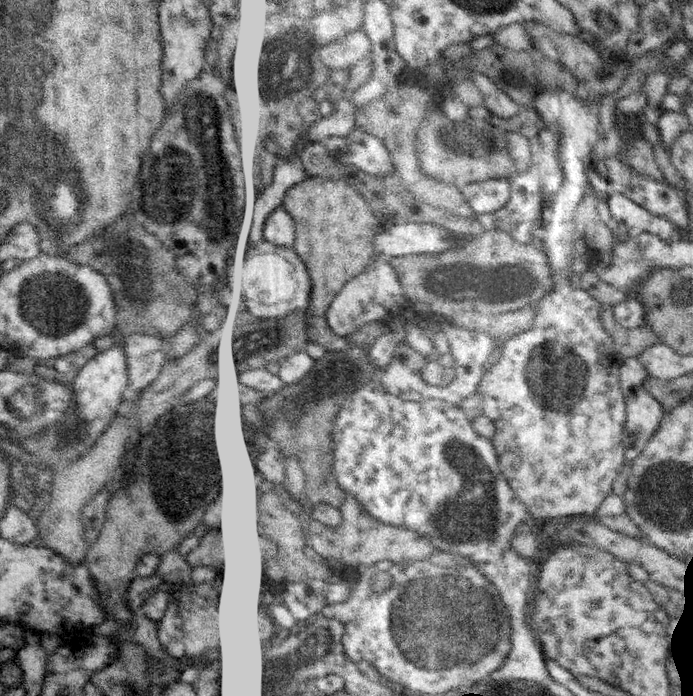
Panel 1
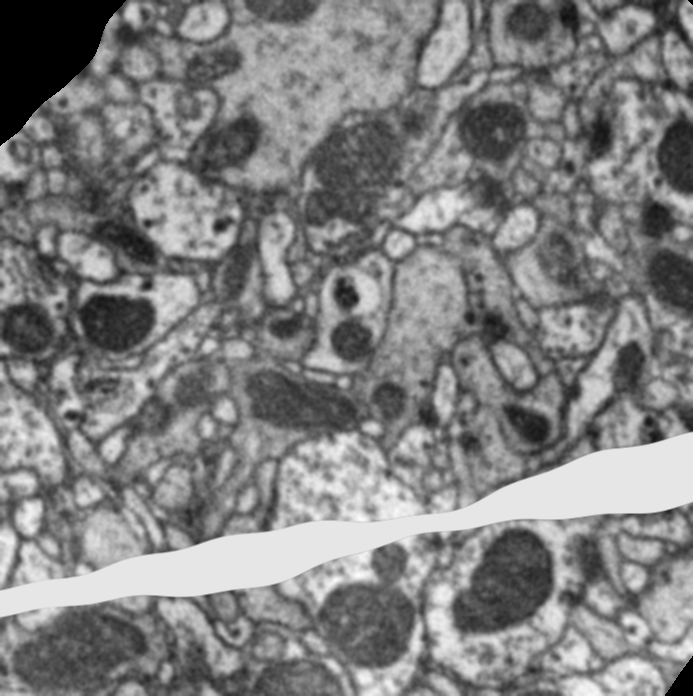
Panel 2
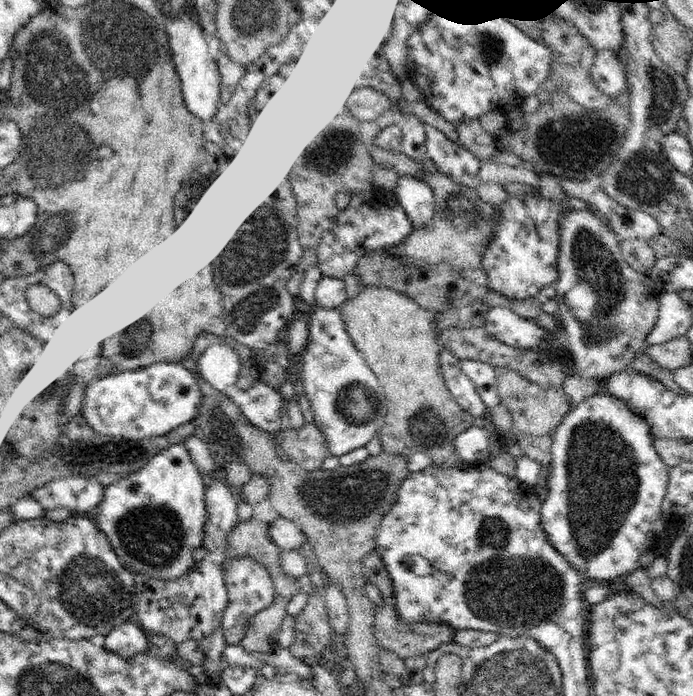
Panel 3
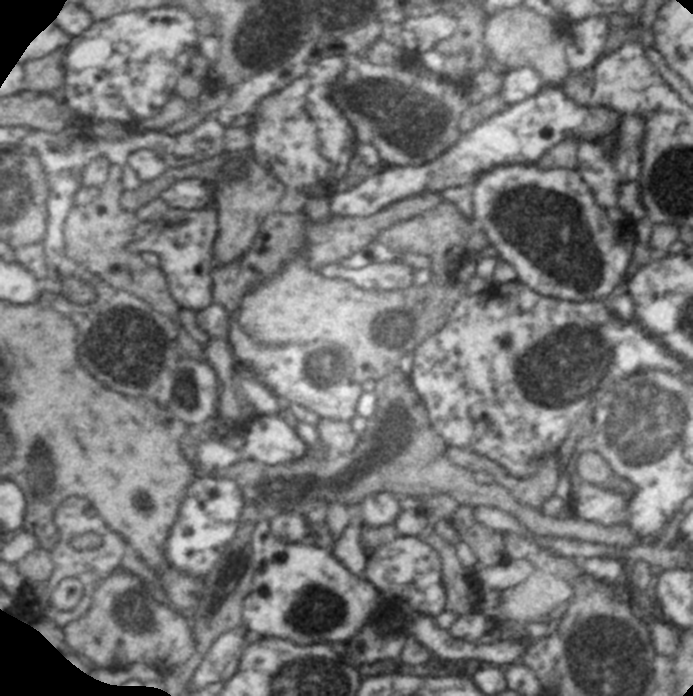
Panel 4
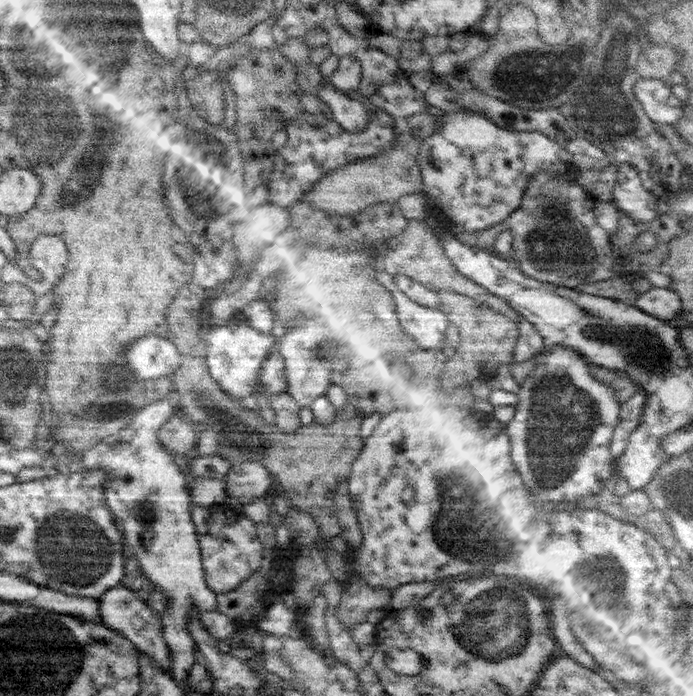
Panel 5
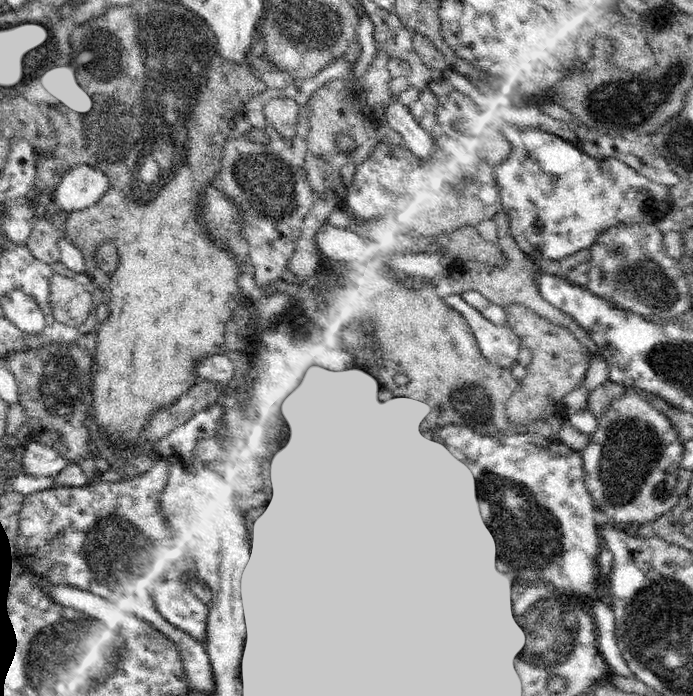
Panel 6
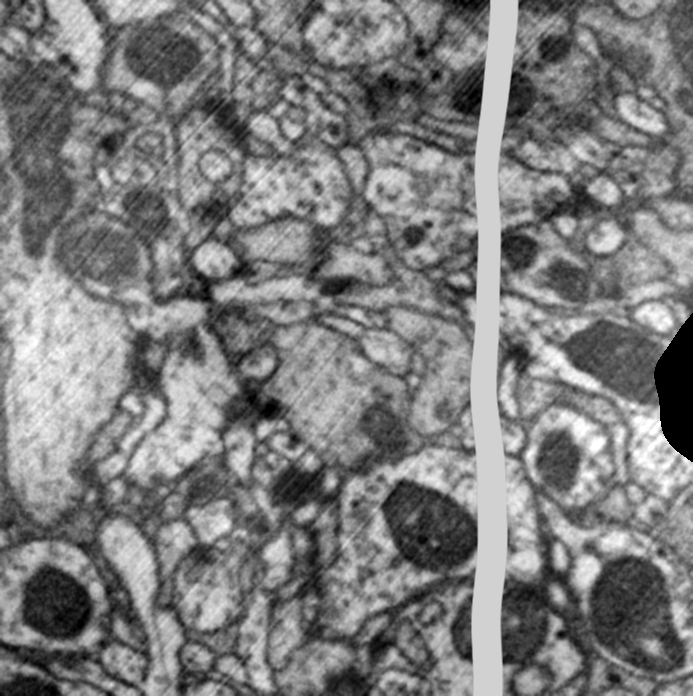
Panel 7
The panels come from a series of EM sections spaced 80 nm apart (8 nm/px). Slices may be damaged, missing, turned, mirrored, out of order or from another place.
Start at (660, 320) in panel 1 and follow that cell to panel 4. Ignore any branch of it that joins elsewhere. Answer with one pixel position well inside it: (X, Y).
(517, 37)

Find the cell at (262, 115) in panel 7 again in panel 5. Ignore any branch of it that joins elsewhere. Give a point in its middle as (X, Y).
(353, 116)

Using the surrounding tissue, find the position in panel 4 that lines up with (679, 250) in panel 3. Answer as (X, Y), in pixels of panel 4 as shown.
(409, 19)

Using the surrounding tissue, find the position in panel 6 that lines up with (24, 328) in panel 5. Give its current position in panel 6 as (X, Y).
(76, 330)

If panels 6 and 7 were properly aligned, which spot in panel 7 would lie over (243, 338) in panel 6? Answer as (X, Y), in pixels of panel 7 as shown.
(143, 372)

